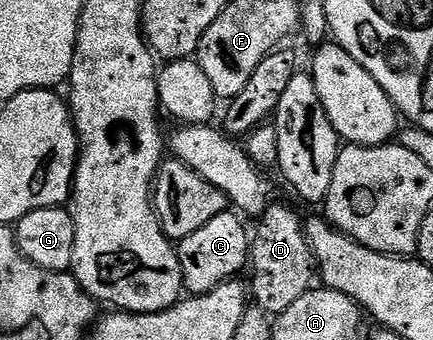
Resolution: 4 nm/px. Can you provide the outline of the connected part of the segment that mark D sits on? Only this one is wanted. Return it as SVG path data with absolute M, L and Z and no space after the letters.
M269 205L259 215L260 227L254 230L250 242L250 271L253 274L250 294L255 305L268 316L286 312L286 308L290 308L290 304L294 304L314 282L314 259L304 235L304 222L290 207L276 205Z

